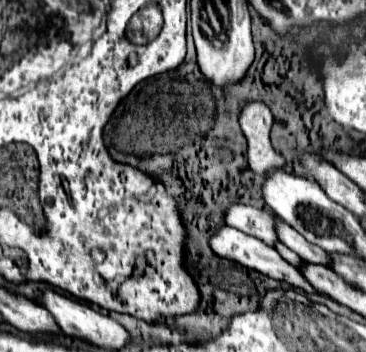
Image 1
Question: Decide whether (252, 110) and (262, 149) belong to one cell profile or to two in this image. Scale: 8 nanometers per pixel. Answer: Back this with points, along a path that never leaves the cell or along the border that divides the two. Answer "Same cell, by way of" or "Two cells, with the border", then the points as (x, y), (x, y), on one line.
Same cell, by way of (258, 129)

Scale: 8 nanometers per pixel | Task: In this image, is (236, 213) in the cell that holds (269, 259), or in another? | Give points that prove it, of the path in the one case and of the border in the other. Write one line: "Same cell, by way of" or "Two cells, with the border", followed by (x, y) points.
Two cells, with the border (223, 223), (274, 246)

